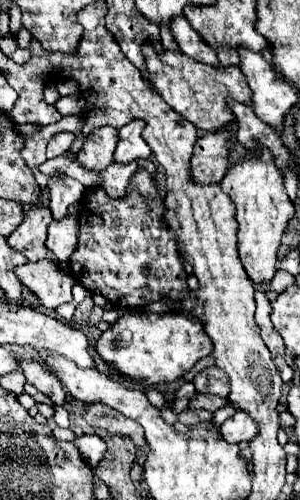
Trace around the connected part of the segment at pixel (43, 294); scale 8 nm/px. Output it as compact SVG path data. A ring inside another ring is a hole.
M48 259L16 267L16 275L22 287L28 289L38 299L38 305L46 309L56 309L62 303L72 301L70 289L74 279L60 273L62 269Z

